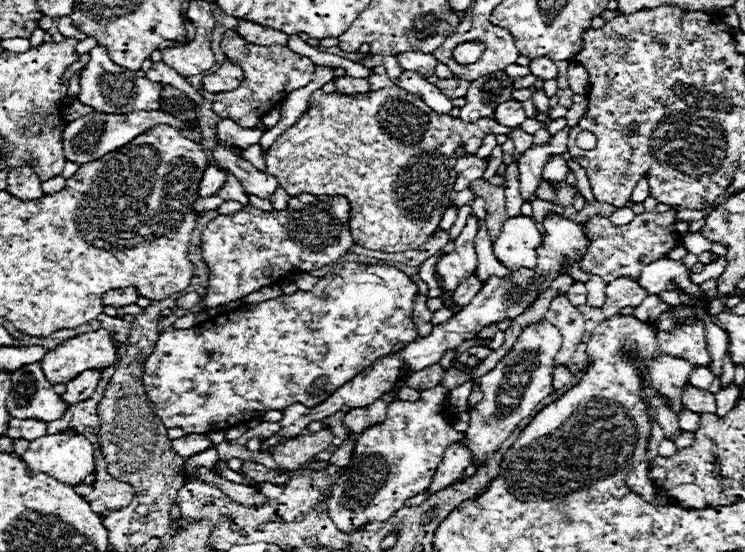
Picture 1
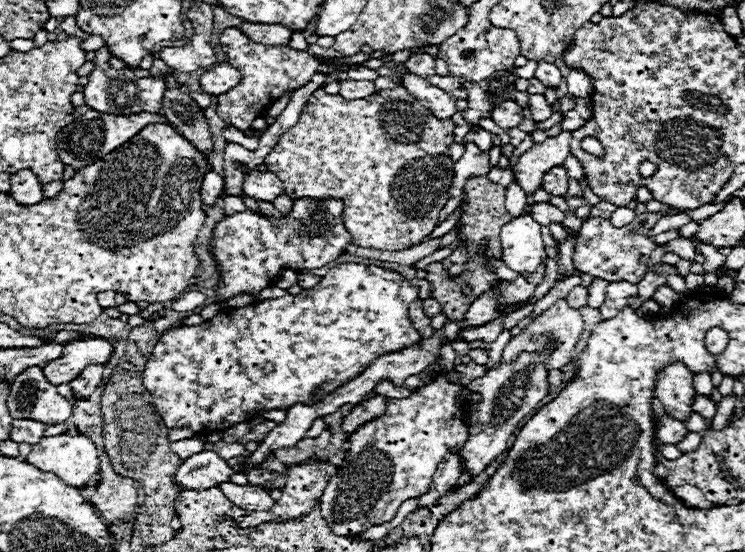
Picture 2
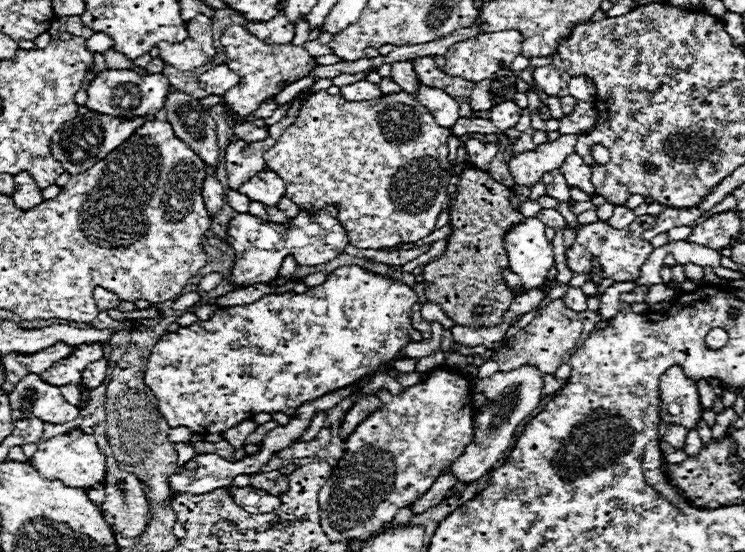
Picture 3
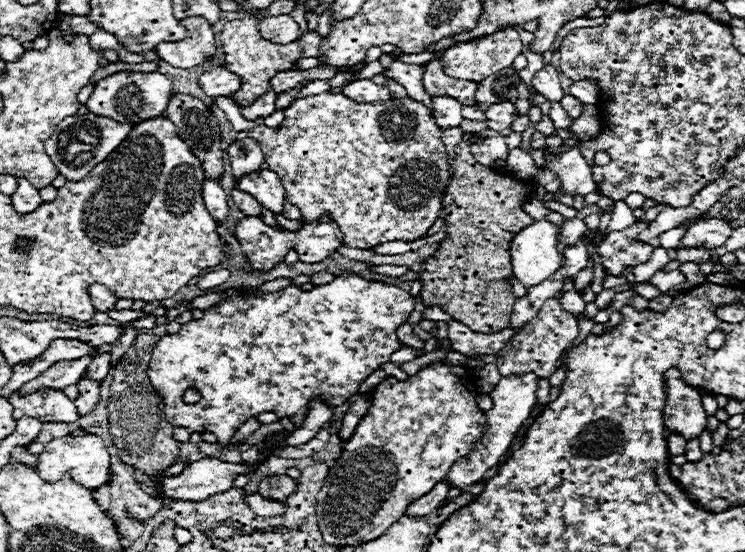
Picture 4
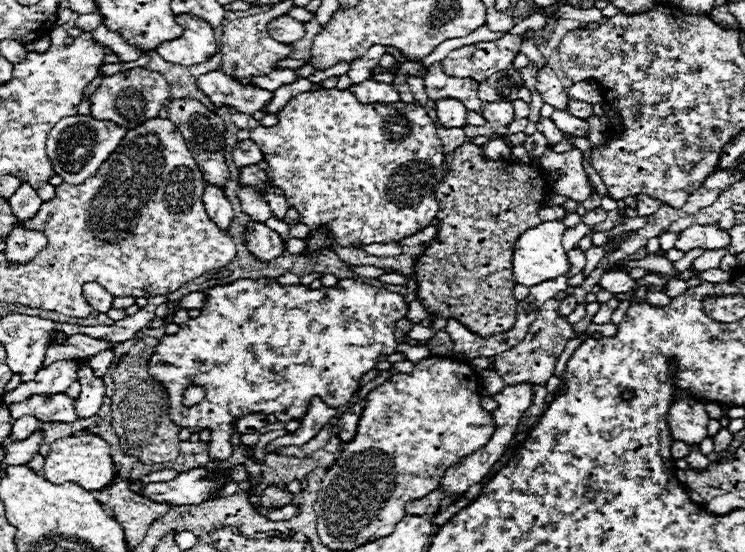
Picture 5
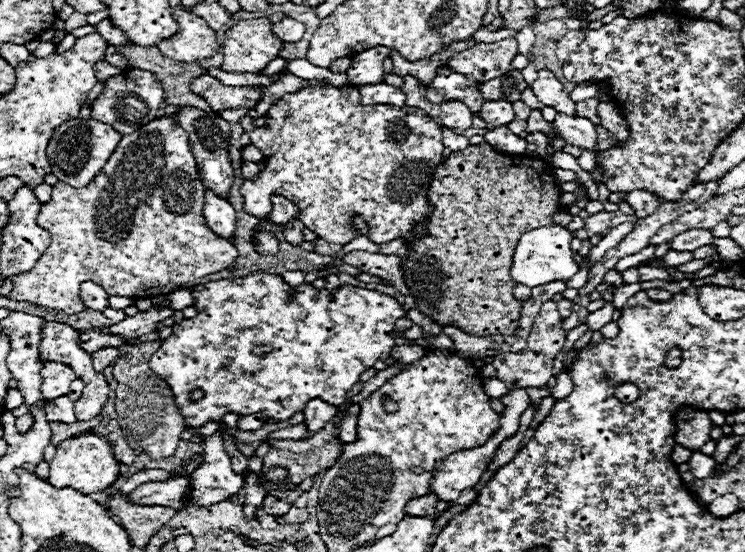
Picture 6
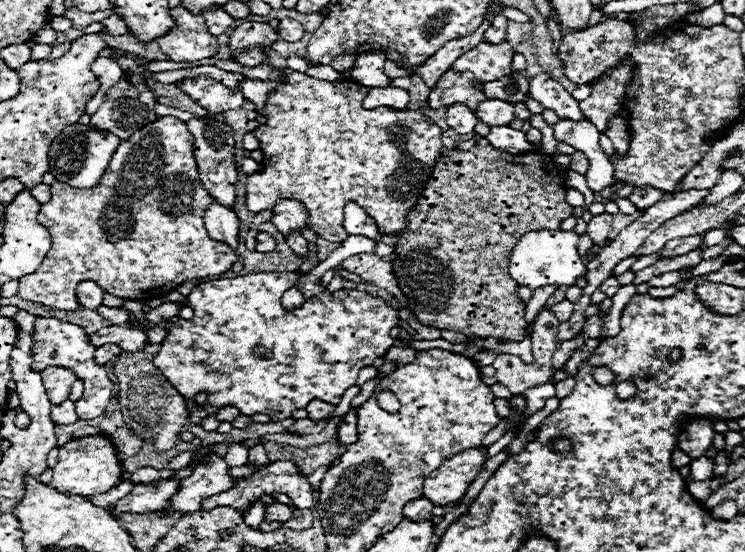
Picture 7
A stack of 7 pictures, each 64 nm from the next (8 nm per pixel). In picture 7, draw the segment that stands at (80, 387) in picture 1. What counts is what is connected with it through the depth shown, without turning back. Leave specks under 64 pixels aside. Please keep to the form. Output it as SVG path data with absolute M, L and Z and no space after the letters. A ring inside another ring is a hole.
M116 344L100 346L100 348L96 348L96 352L94 352L94 362L96 362L98 366L104 366L104 364L110 362L112 358L116 358L120 352L122 352L122 348L116 346Z

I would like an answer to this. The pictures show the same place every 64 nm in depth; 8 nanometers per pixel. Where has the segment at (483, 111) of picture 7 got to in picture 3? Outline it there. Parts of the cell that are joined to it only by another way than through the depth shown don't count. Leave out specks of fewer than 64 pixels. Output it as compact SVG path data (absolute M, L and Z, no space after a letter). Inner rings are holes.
M508 100L508 102L502 102L490 110L490 120L494 122L496 128L508 130L518 124L520 114L522 114L522 108L518 108L512 100Z

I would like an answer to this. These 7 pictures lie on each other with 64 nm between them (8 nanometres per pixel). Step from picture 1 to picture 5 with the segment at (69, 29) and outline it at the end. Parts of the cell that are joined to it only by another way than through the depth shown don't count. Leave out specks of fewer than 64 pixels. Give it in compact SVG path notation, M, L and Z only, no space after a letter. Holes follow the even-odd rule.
M96 12L92 14L84 14L84 16L78 16L78 20L76 20L76 28L80 28L82 32L92 32L100 22L102 22L102 16L98 16Z

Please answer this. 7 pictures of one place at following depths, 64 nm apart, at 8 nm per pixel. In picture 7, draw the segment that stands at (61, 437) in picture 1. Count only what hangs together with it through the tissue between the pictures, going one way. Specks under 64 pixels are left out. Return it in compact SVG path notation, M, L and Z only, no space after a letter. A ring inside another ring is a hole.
M84 436L74 438L58 448L58 462L52 468L52 482L50 486L56 490L64 490L68 494L80 494L80 496L92 496L102 494L114 488L122 482L122 464L116 456L116 448L112 442L100 436Z

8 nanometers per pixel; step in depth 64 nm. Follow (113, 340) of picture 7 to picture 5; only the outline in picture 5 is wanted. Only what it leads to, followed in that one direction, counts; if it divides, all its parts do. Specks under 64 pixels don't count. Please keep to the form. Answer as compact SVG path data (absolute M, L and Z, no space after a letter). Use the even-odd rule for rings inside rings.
M76 334L76 336L70 336L64 344L56 344L52 342L46 350L46 358L42 362L40 368L46 368L50 366L52 362L58 362L58 360L78 360L78 358L90 358L92 354L98 354L100 350L106 350L110 342L104 342L104 340L96 340L96 338L90 338L90 336L82 336L82 334Z

